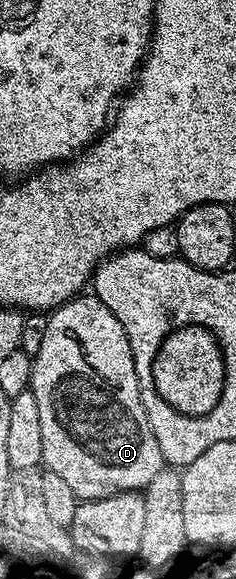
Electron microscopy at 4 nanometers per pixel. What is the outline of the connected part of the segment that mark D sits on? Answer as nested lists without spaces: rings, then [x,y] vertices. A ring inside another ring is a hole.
[[[77,295],[51,310],[42,335],[42,347],[38,347],[36,356],[32,358],[30,388],[38,402],[43,468],[61,477],[80,501],[93,501],[119,493],[143,491],[150,479],[165,468],[166,462],[146,419],[146,407],[142,407],[130,339],[126,339],[122,323],[106,303],[94,295],[84,296]]]

